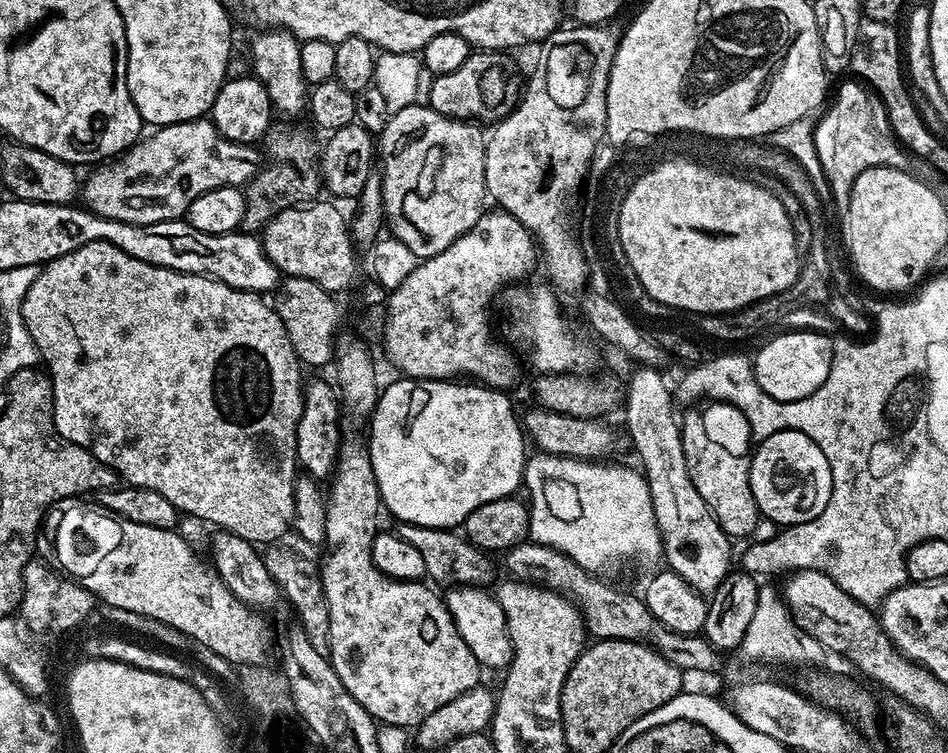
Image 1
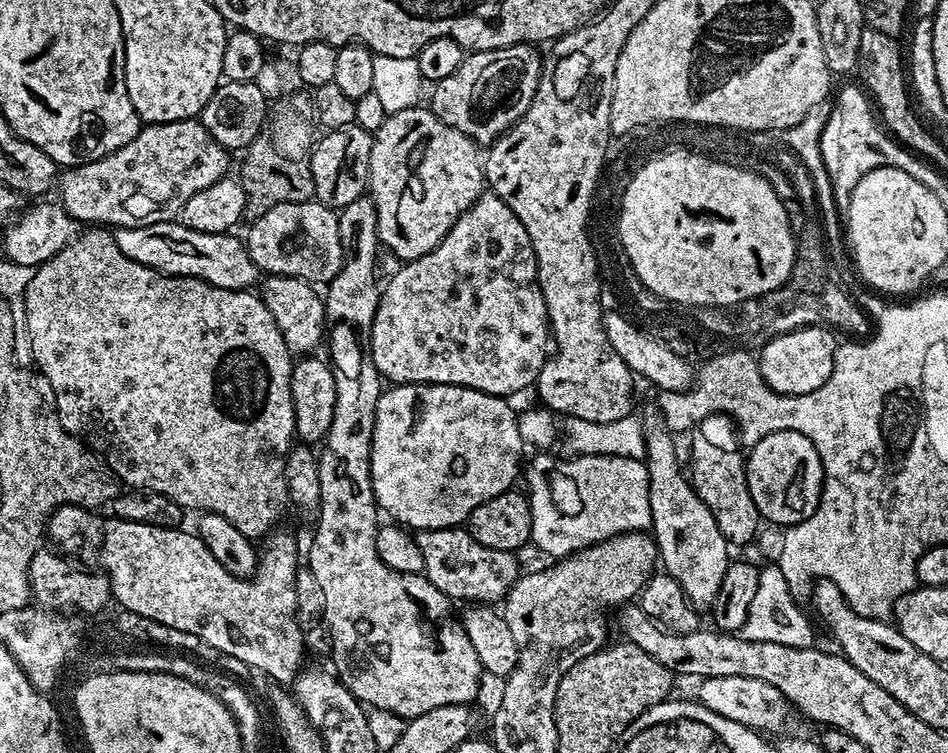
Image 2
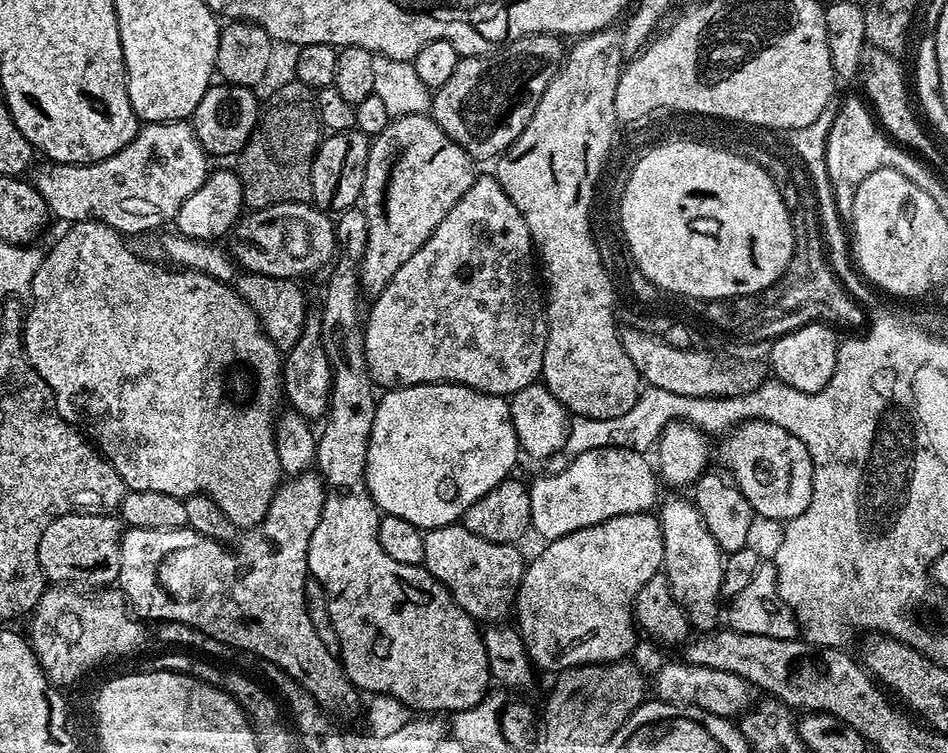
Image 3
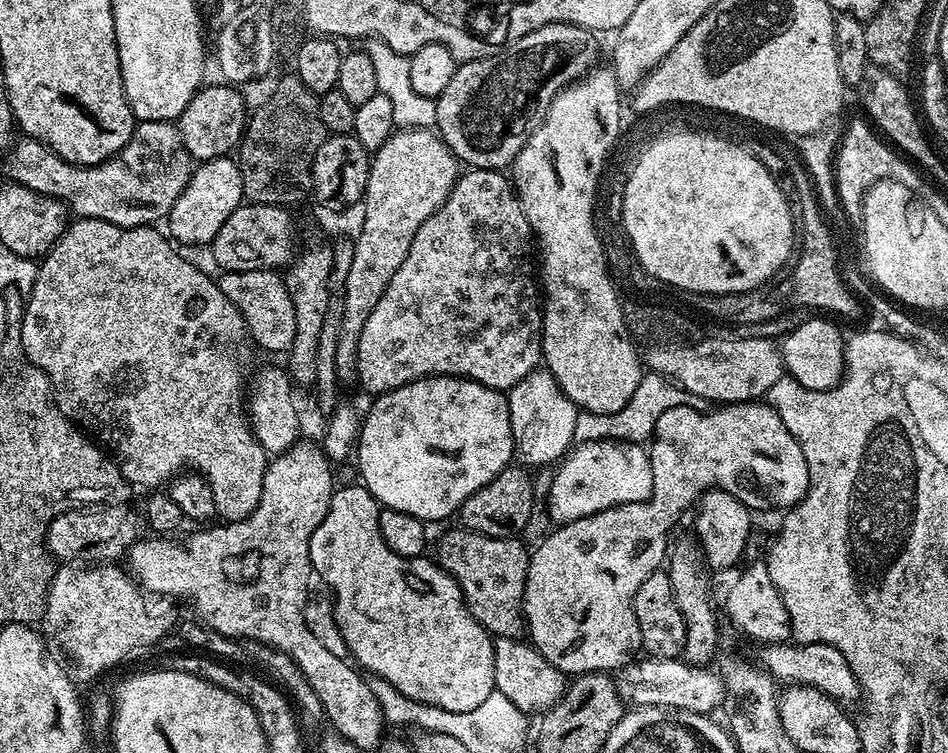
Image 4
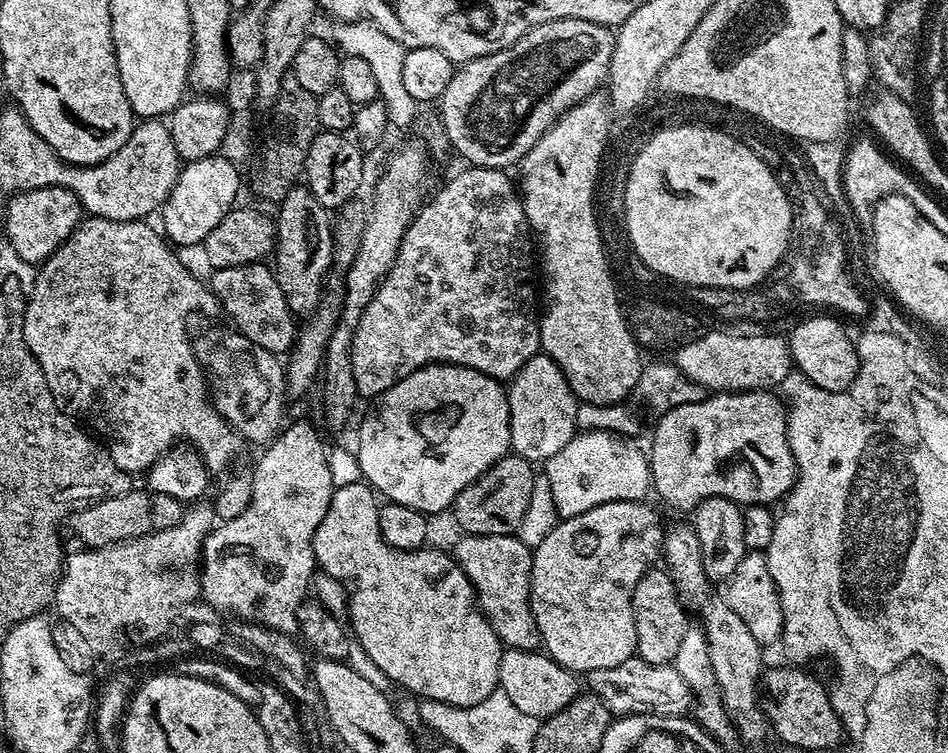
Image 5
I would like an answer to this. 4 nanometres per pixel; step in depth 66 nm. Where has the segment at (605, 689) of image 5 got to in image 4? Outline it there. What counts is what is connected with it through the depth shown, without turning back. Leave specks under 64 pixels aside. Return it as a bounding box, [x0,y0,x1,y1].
[615,658,725,716]

